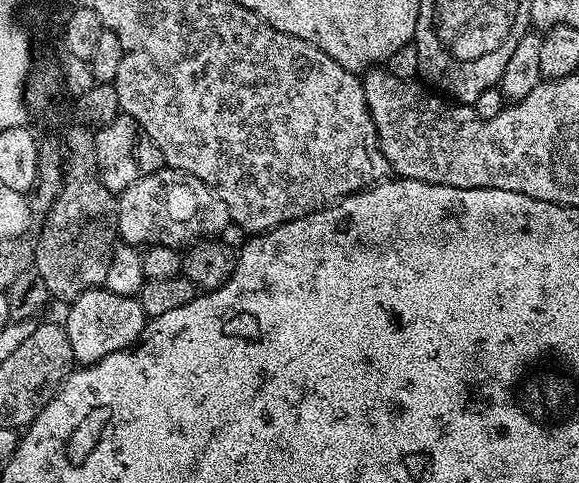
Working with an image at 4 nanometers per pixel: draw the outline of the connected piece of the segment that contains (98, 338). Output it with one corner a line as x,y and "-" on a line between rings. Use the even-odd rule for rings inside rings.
106,287
84,290
75,300
69,301
64,319
68,342
72,342
72,354
79,365
89,366
116,354
125,348
133,348
146,329
147,314
137,296
112,294

